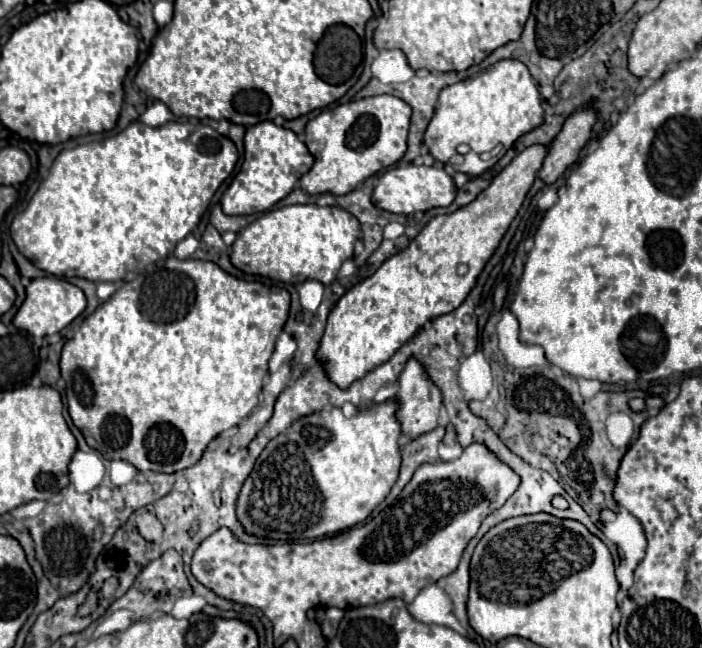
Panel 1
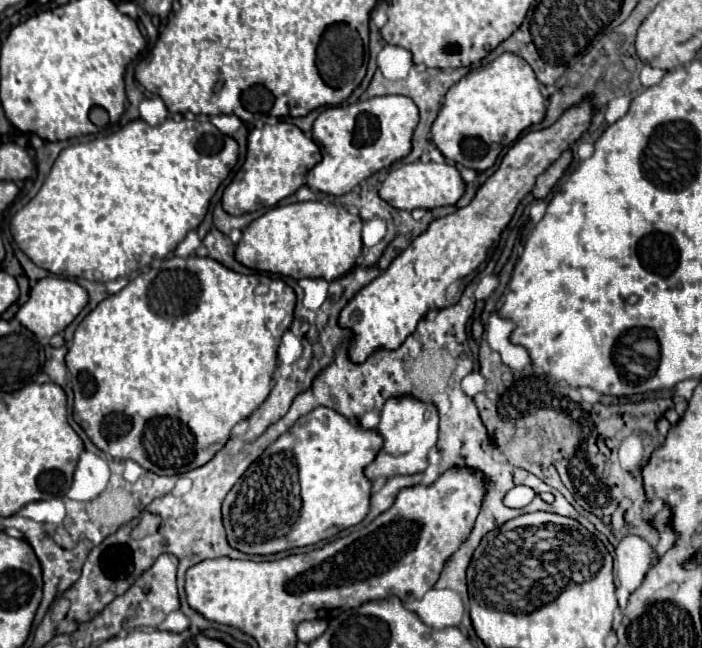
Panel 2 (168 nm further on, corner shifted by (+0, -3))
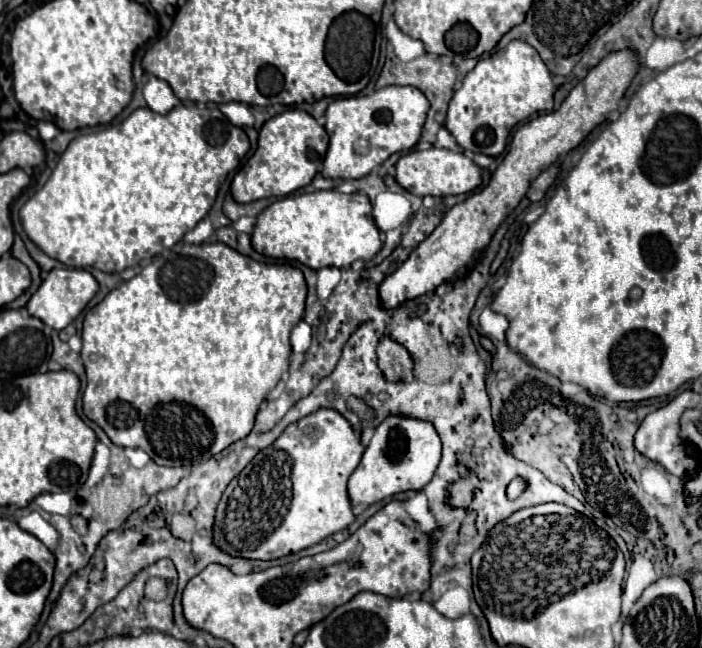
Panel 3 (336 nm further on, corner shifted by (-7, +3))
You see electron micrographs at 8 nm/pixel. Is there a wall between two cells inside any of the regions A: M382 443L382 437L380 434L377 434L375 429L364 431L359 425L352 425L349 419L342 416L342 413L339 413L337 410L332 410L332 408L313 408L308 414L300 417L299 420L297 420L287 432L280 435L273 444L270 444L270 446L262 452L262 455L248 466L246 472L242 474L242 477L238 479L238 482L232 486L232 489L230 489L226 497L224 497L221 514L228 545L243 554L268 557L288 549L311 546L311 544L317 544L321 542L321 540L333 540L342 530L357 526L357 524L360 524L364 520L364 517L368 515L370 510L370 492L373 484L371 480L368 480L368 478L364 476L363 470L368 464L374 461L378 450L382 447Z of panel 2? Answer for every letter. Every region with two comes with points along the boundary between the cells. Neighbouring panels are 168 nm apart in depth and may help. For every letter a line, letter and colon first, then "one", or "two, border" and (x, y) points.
A: one

